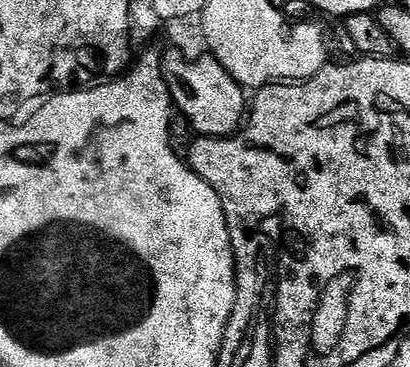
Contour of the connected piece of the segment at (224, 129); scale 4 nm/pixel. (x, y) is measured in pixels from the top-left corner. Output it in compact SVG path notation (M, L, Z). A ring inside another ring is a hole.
M179 50L169 51L163 55L163 76L174 110L178 114L180 111L199 130L200 136L230 137L236 134L249 107L248 100L243 100L244 88L210 54L199 60L189 60Z

